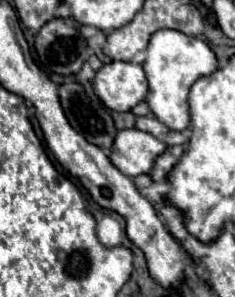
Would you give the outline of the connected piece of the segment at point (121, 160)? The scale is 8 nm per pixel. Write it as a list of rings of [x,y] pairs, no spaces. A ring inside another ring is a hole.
[[[140,129],[118,131],[116,141],[110,149],[110,161],[128,177],[150,173],[158,155],[168,149],[166,143],[148,135]]]

